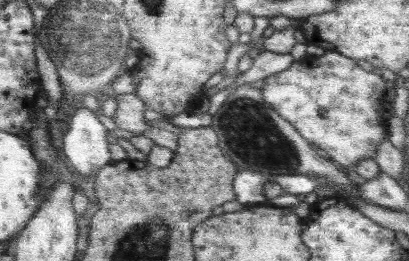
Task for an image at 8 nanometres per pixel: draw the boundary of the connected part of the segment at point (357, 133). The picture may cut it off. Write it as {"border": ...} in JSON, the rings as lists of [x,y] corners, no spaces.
{"border":[[[326,51],[320,58],[317,57],[307,57],[302,61],[293,61],[293,64],[289,66],[286,70],[282,72],[277,72],[268,78],[263,80],[263,86],[260,89],[262,93],[262,98],[267,104],[270,104],[273,107],[273,110],[282,116],[284,120],[287,120],[291,124],[296,132],[303,138],[306,138],[311,144],[316,144],[321,150],[325,150],[330,156],[331,161],[333,161],[340,168],[351,168],[353,174],[353,168],[355,164],[359,163],[363,157],[367,156],[371,159],[375,158],[375,153],[377,153],[377,145],[383,141],[383,137],[387,136],[387,118],[383,116],[381,118],[381,109],[386,108],[386,88],[385,80],[378,73],[378,71],[367,72],[363,68],[359,67],[355,60],[346,58],[342,56],[340,52],[337,51]]]}

